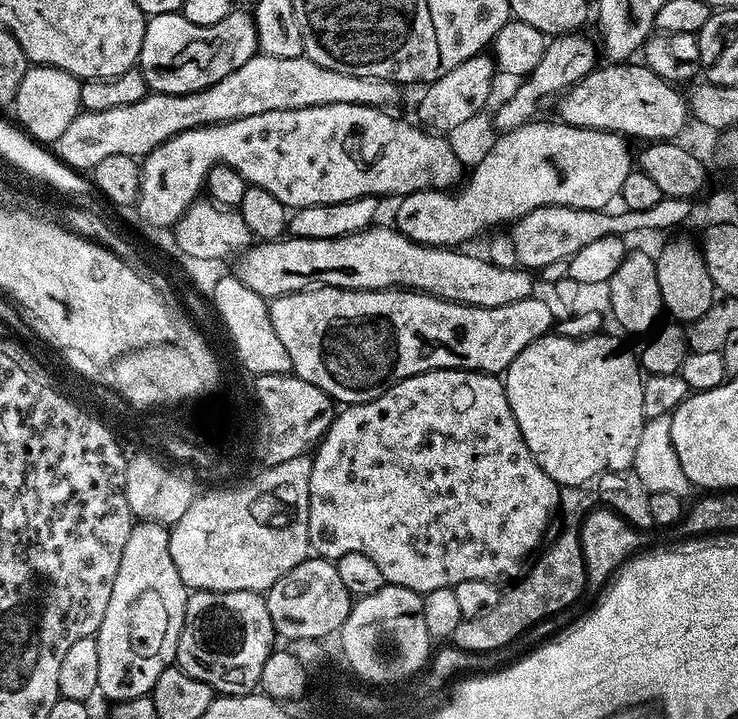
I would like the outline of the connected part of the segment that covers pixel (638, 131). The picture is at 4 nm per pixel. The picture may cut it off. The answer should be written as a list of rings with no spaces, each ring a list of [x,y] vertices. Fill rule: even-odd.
[[[608,62],[603,66],[596,67],[593,72],[586,74],[586,78],[582,78],[578,81],[574,87],[568,89],[567,92],[563,93],[558,100],[558,108],[560,104],[560,116],[559,119],[563,123],[569,124],[570,126],[578,126],[579,128],[593,128],[594,130],[602,130],[603,132],[618,132],[625,138],[631,138],[633,141],[644,140],[640,142],[672,142],[677,139],[676,136],[680,131],[683,130],[687,124],[690,124],[690,113],[688,111],[687,99],[682,95],[679,87],[673,86],[669,81],[663,80],[658,74],[654,74],[654,70],[650,70],[647,64],[643,62]]]

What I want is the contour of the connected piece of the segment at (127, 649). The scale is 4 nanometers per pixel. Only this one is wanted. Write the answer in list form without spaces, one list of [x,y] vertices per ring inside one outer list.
[[[135,523],[122,549],[118,578],[110,590],[106,618],[94,637],[98,646],[98,692],[108,702],[151,693],[162,670],[176,659],[178,638],[190,612],[190,592],[170,558],[169,529],[158,523]]]

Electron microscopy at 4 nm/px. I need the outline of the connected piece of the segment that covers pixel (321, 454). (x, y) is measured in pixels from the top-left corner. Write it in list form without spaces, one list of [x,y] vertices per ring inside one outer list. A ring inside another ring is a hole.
[[[439,368],[406,378],[386,389],[378,398],[347,405],[343,411],[337,415],[312,456],[308,542],[317,557],[335,562],[346,554],[366,554],[366,558],[370,558],[370,562],[375,562],[378,570],[382,570],[385,584],[397,584],[421,594],[439,588],[455,588],[458,582],[467,579],[501,582],[500,580],[508,580],[511,576],[519,577],[525,571],[524,559],[541,547],[540,539],[548,528],[548,519],[552,512],[554,516],[557,511],[560,488],[549,478],[546,470],[538,466],[534,454],[530,454],[522,438],[522,430],[518,430],[514,410],[510,410],[504,382],[499,375],[467,372],[461,368]]]

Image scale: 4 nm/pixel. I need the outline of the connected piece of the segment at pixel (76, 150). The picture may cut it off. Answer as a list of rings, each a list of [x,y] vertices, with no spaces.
[[[145,96],[136,104],[118,106],[114,110],[81,111],[70,126],[66,126],[62,138],[56,140],[54,152],[71,168],[91,170],[102,158],[110,158],[110,154],[143,158],[160,145],[160,136],[164,136],[164,132],[152,124],[152,100]]]

